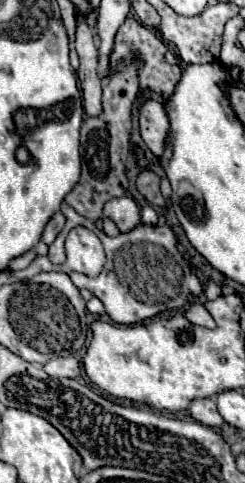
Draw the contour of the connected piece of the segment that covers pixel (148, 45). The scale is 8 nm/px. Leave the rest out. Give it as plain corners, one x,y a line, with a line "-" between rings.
126,18
126,22
120,26
118,34
116,34
116,44
114,44
114,50
112,50
112,58
110,58
110,66
112,66
112,72
116,70
118,62
120,60
126,60
130,62
132,58
140,58
144,62
144,68
140,72
140,86
144,90
152,90
156,94
162,94
164,98
168,98
176,86
176,82
180,80
180,66
178,64
168,64
164,60
164,54
166,54
166,46
164,42
148,28
144,28
140,22
132,20
132,18

